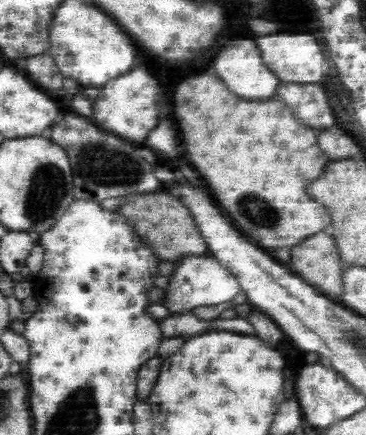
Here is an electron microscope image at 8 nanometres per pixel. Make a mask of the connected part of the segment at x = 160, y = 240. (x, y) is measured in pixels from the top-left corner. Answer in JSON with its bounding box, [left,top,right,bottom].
[116,191,207,262]

